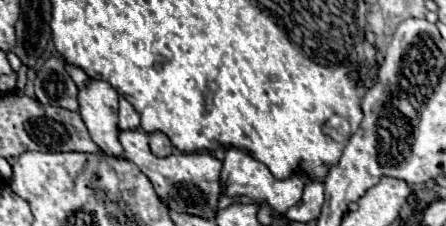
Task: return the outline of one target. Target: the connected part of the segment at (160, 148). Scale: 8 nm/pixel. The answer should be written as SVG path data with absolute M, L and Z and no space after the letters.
M150 132L148 140L150 140L150 150L156 156L170 156L174 152L174 146L164 132Z

